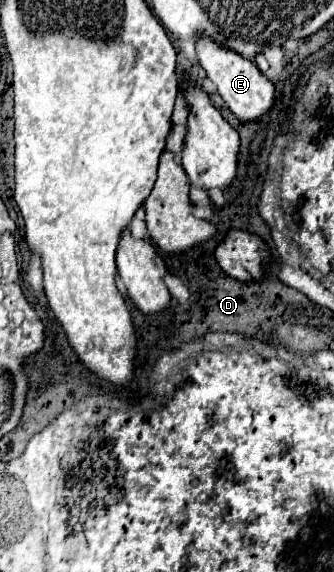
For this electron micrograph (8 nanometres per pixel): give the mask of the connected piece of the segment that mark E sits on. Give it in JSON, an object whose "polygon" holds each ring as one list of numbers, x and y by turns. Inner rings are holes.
{"polygon":[[209,36,197,38,195,52,197,52,201,68,207,72,207,78,217,86,219,96,225,100,225,104,237,118,255,120,271,108,275,98,275,86,259,72,259,68,251,60,239,56,235,50,227,46,215,44,215,40,211,40]]}

